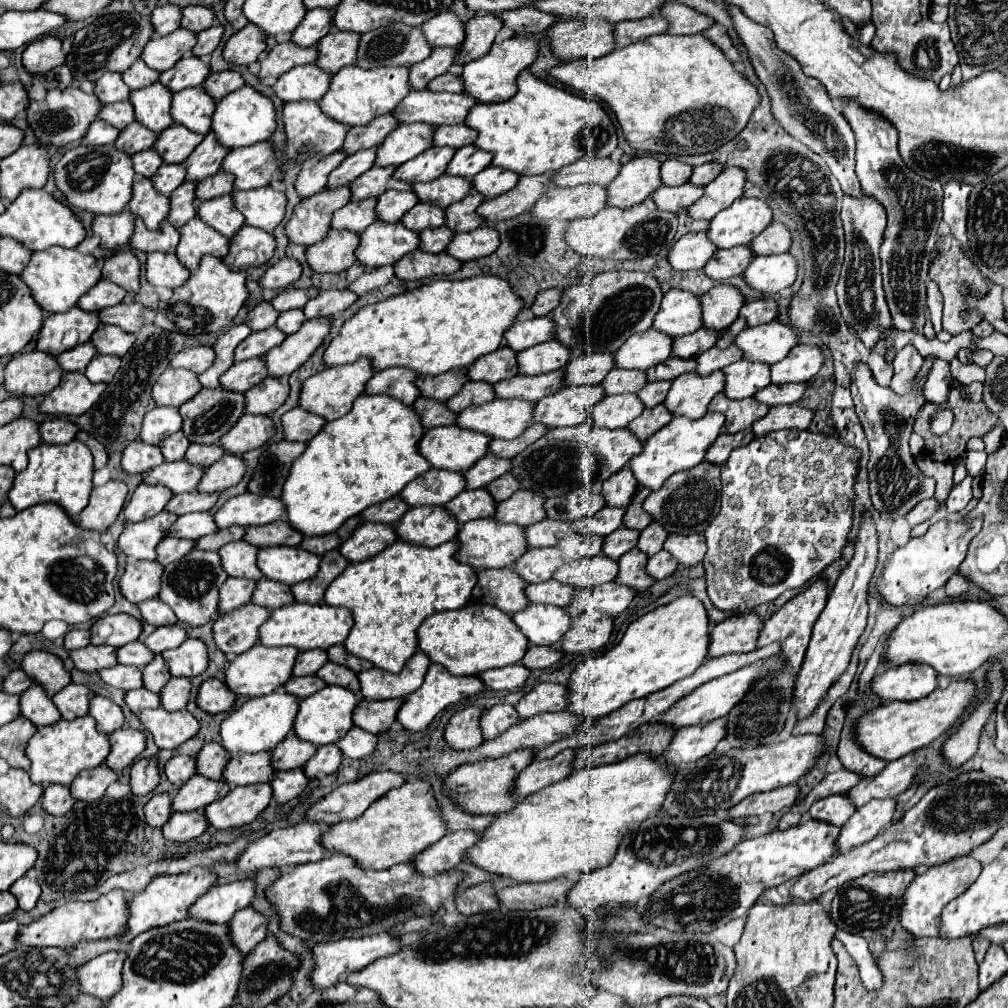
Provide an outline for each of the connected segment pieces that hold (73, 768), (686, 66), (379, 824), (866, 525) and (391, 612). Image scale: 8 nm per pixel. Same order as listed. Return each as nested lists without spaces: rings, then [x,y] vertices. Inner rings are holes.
[[[82,716],[76,720],[58,720],[56,724],[42,726],[38,732],[30,738],[26,756],[32,762],[30,768],[30,780],[36,784],[64,784],[70,786],[70,782],[76,778],[80,770],[100,766],[106,756],[110,754],[110,742],[108,736],[96,730],[96,722],[92,716]]]
[[[658,34],[596,60],[570,60],[550,74],[586,98],[598,98],[618,116],[634,150],[668,156],[714,152],[736,138],[760,102],[760,94],[706,36]]]
[[[416,780],[380,796],[358,820],[330,826],[322,836],[322,846],[326,846],[326,850],[354,858],[354,862],[358,862],[358,866],[364,870],[386,870],[394,864],[412,860],[418,852],[438,842],[444,834],[446,824],[440,818],[440,808],[436,806],[432,786],[428,782]]]
[[[866,516],[866,518],[862,518],[854,558],[840,574],[834,590],[828,596],[824,612],[820,614],[820,618],[814,624],[812,640],[810,640],[810,646],[808,646],[802,670],[798,672],[796,688],[794,688],[794,700],[798,702],[798,718],[806,718],[808,714],[812,714],[814,708],[818,706],[818,702],[822,700],[822,696],[828,692],[828,688],[846,670],[846,666],[850,662],[850,654],[866,626],[866,614],[868,614],[868,604],[866,604],[868,592],[866,590],[868,590],[868,582],[874,574],[876,562],[878,562],[876,530],[874,530],[872,518]]]
[[[398,540],[374,558],[350,564],[324,594],[326,604],[344,606],[354,614],[354,626],[344,642],[346,650],[370,660],[376,668],[400,672],[418,648],[416,630],[422,620],[434,612],[458,610],[470,602],[476,572],[454,558],[458,548],[456,540],[438,548]]]

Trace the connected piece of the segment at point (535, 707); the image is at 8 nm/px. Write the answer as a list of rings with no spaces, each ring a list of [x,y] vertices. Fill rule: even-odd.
[[[538,684],[528,694],[522,696],[522,700],[514,706],[522,720],[532,718],[542,712],[558,712],[566,708],[566,686],[562,684]]]

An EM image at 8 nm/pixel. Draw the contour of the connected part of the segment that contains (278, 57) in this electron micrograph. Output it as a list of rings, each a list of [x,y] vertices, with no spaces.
[[[286,40],[286,42],[276,44],[270,50],[268,58],[260,62],[258,76],[262,80],[274,80],[274,78],[282,76],[284,72],[288,72],[290,68],[294,68],[294,66],[316,62],[316,58],[318,58],[318,46],[302,48],[302,46],[294,44],[292,40]]]

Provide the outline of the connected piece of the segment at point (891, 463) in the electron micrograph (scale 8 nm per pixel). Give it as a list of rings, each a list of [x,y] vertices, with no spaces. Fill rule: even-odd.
[[[858,364],[852,376],[852,398],[856,404],[856,414],[864,426],[866,438],[870,442],[870,496],[878,512],[888,512],[888,518],[904,518],[920,500],[932,498],[936,480],[922,474],[910,454],[908,440],[918,410],[924,404],[924,396],[912,390],[906,396],[898,396],[892,390],[878,386],[866,364]]]

